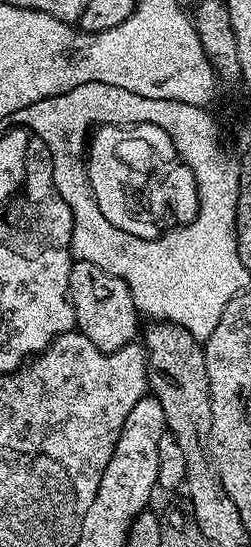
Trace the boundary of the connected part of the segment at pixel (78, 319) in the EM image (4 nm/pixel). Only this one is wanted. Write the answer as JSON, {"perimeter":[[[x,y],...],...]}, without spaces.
{"perimeter":[[[74,260],[68,269],[70,286],[70,304],[74,307],[74,323],[77,331],[83,332],[102,352],[115,352],[131,343],[138,332],[140,313],[134,305],[130,287],[116,274],[108,274],[108,270],[100,270],[100,266],[92,266],[92,262]]]}

